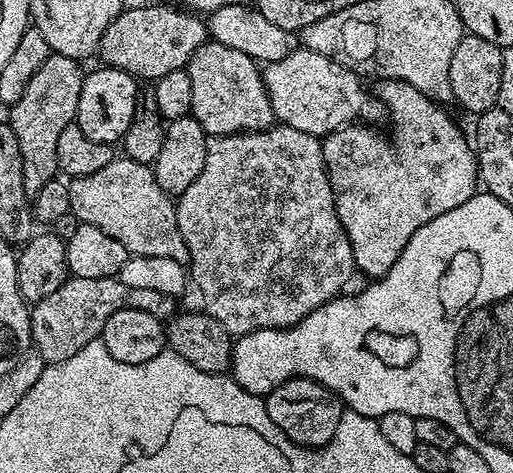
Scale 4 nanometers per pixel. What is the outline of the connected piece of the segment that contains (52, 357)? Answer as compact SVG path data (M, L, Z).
M72 276L54 294L42 298L31 305L32 314L32 348L48 364L66 362L66 358L74 358L82 346L92 340L100 339L100 331L107 320L118 310L146 310L154 314L161 322L176 315L178 300L175 296L158 294L158 290L138 290L134 286L126 286L115 276L110 278L78 278Z

